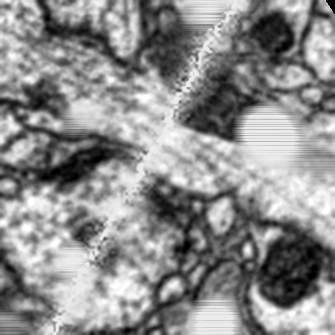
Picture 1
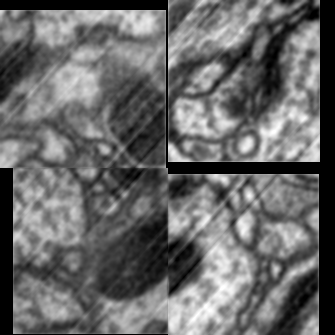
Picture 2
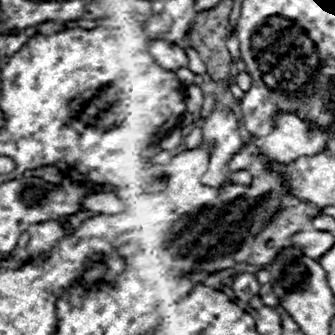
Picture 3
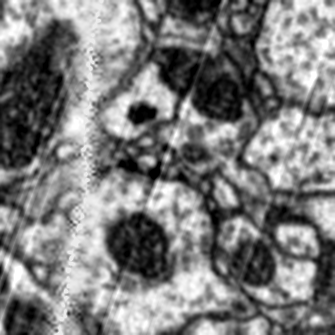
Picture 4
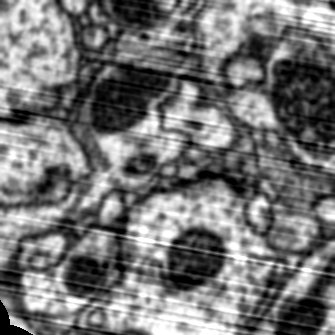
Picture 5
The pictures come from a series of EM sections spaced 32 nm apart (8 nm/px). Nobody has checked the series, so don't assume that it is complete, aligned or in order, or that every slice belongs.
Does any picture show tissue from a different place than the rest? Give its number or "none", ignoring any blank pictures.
none

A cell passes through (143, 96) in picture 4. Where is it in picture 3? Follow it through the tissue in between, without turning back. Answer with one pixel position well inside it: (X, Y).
(220, 126)

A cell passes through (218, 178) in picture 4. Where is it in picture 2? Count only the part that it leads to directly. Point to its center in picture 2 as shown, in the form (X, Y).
(259, 46)

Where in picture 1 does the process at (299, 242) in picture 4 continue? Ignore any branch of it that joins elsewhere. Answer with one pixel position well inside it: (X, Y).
(36, 118)

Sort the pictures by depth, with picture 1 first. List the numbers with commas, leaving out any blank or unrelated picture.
1, 2, 3, 5, 4

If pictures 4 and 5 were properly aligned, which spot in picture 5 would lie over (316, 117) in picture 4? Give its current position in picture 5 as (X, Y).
(20, 128)

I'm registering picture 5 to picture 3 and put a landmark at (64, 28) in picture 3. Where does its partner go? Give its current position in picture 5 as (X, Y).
(245, 330)

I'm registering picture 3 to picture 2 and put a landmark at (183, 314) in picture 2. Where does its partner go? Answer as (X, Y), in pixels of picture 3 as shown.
(61, 79)

